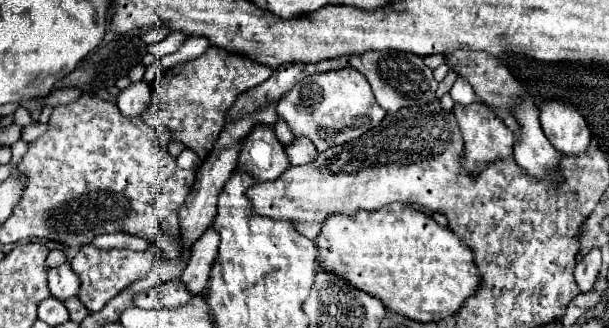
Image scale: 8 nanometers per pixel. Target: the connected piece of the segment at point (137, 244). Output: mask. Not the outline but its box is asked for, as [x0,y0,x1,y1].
[90,232,150,252]

